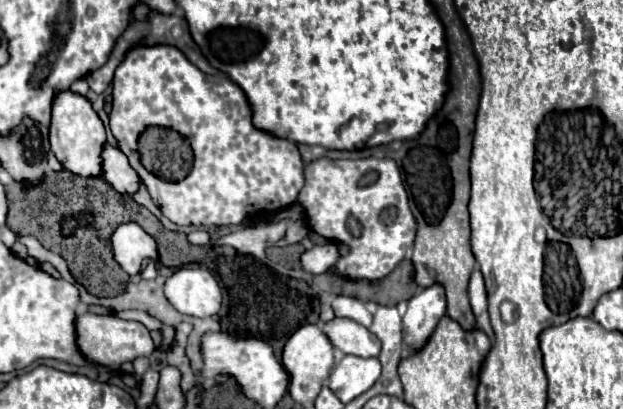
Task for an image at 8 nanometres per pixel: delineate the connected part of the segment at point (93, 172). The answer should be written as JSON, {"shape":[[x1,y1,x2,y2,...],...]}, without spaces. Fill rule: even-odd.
{"shape":[[71,90,59,92,59,96,55,96,49,126,49,142,53,154,63,164,65,170,79,176,101,176,99,152,101,146,105,144,105,126,85,96,75,94]]}

